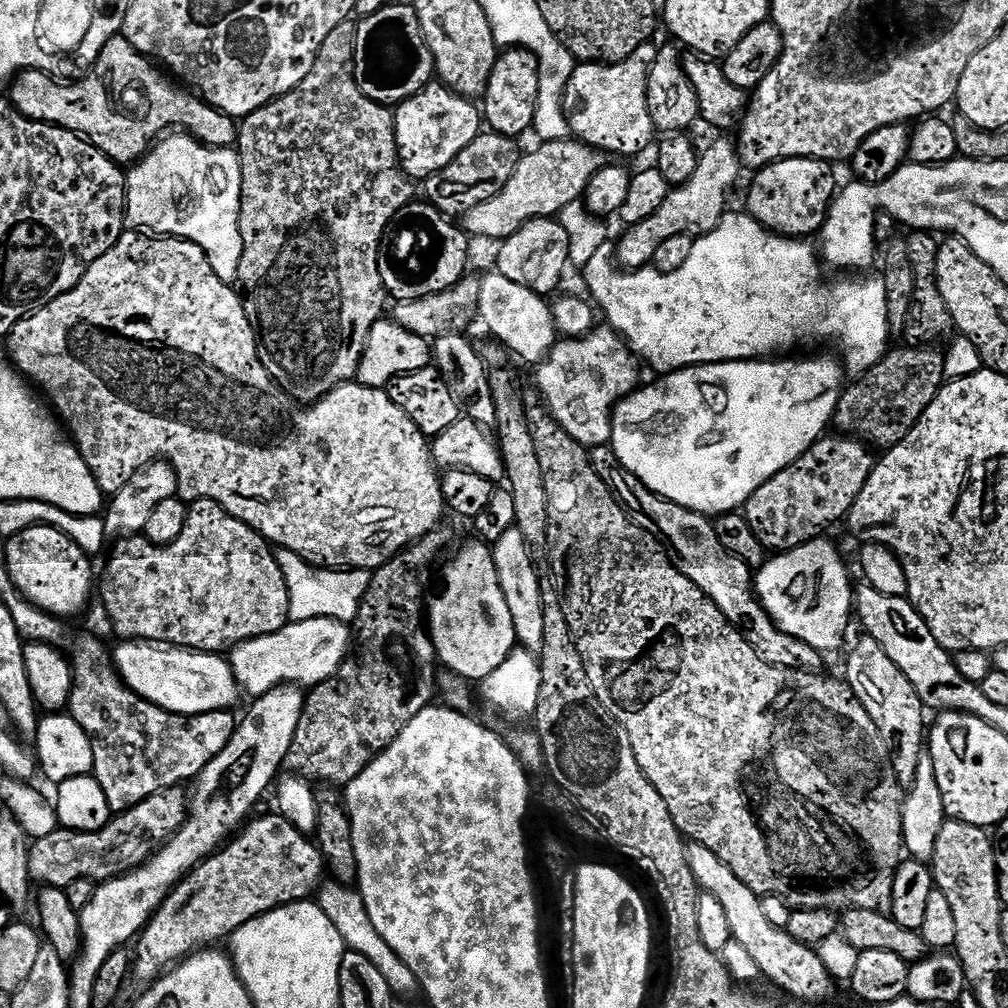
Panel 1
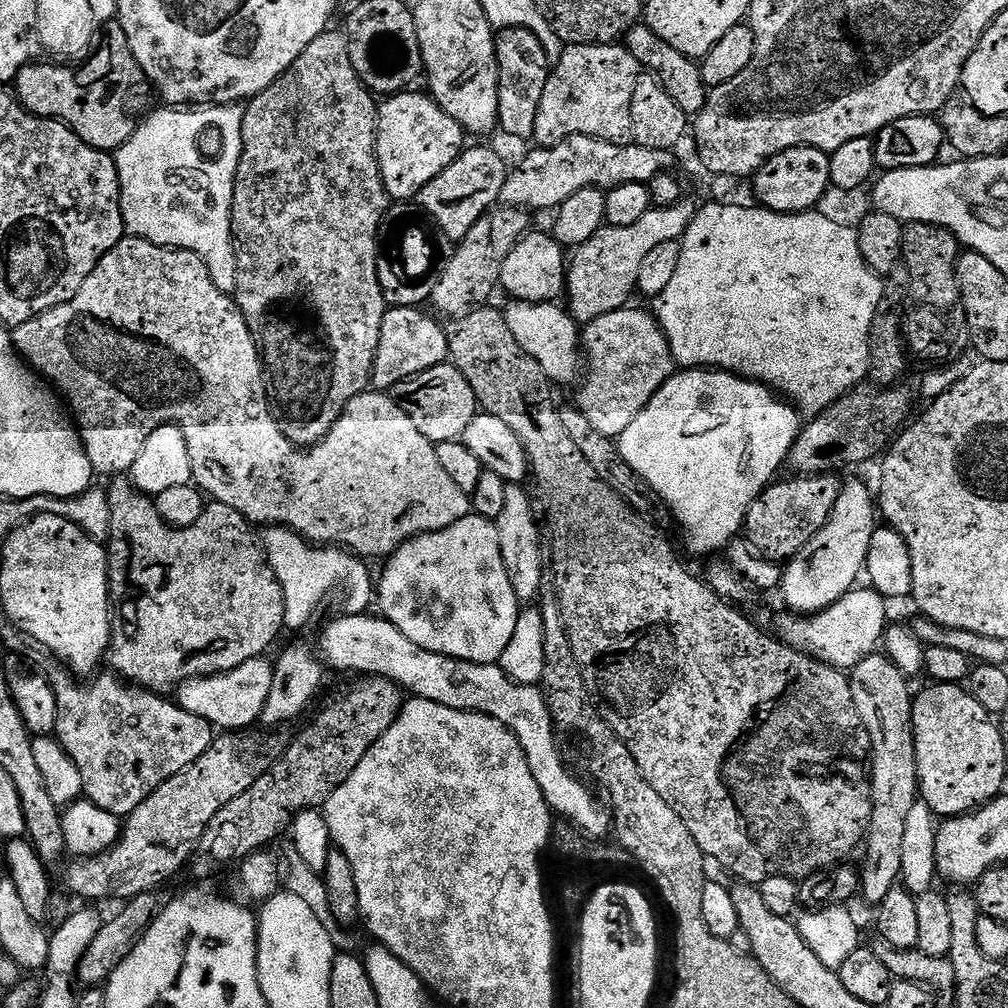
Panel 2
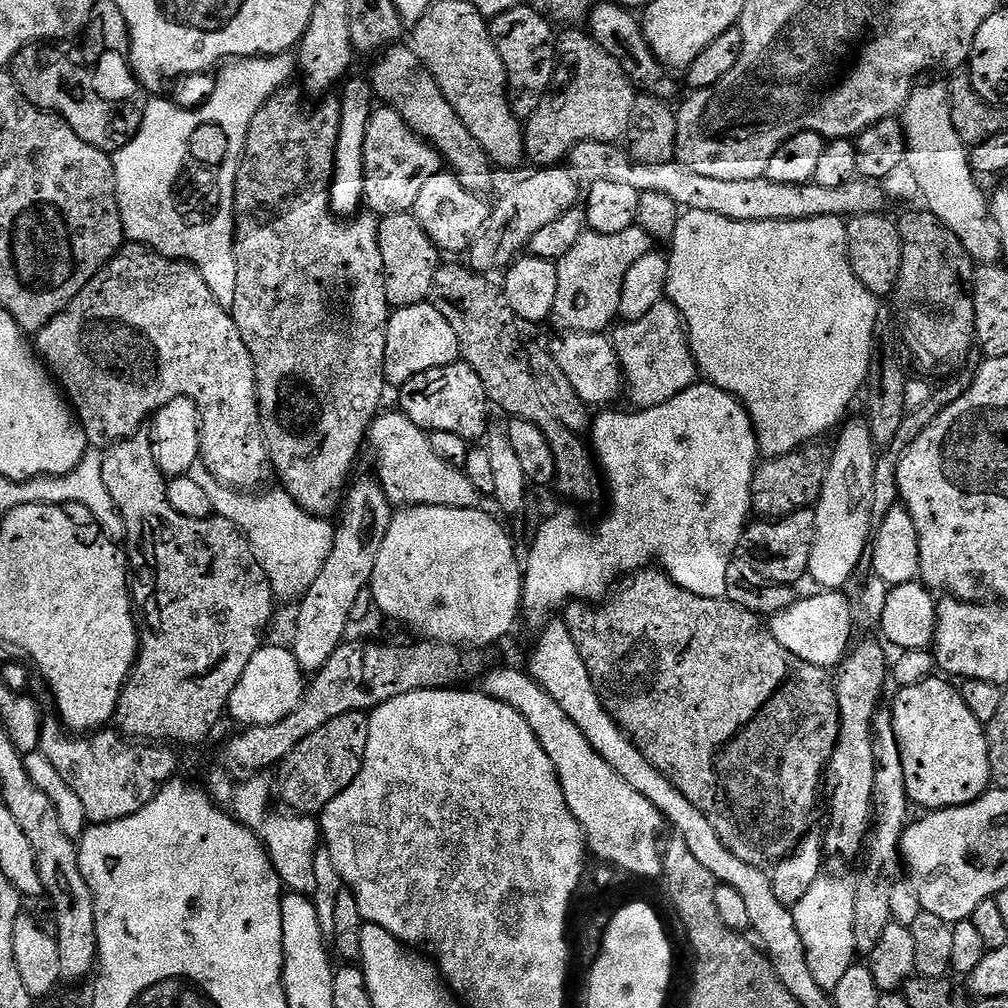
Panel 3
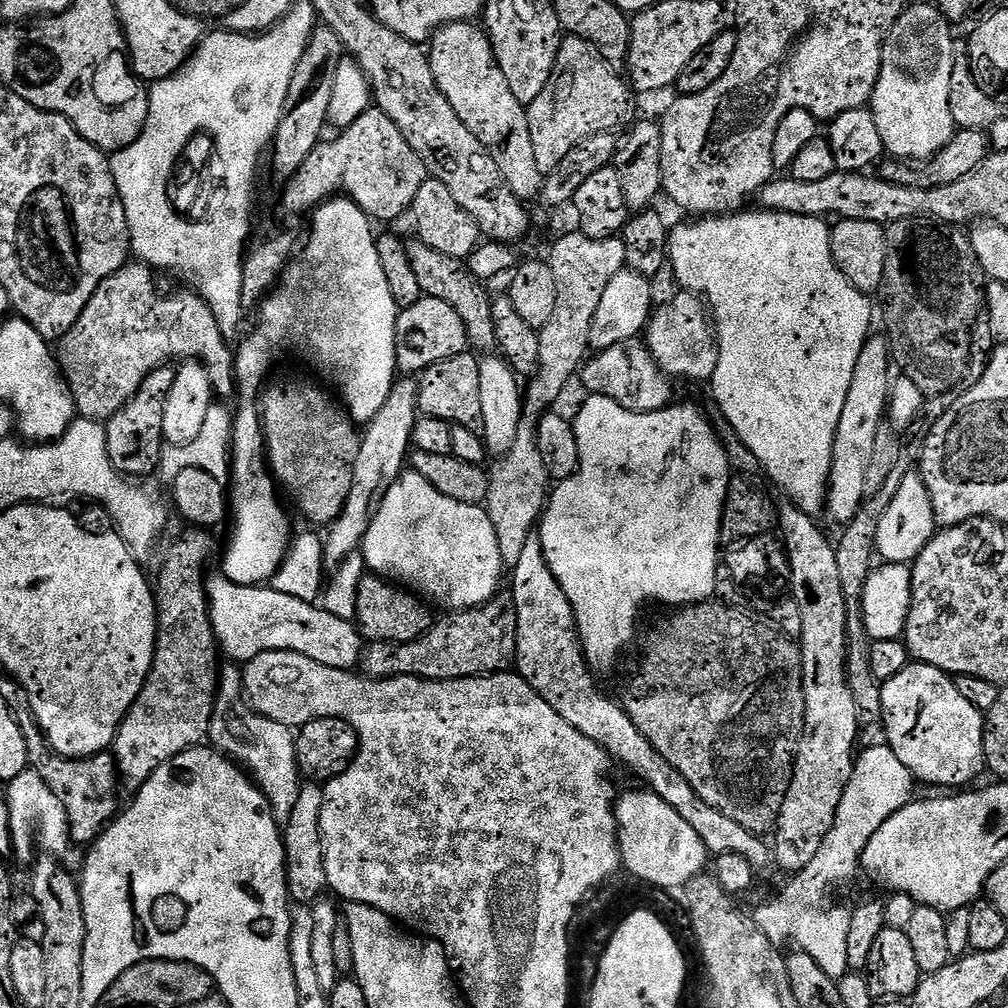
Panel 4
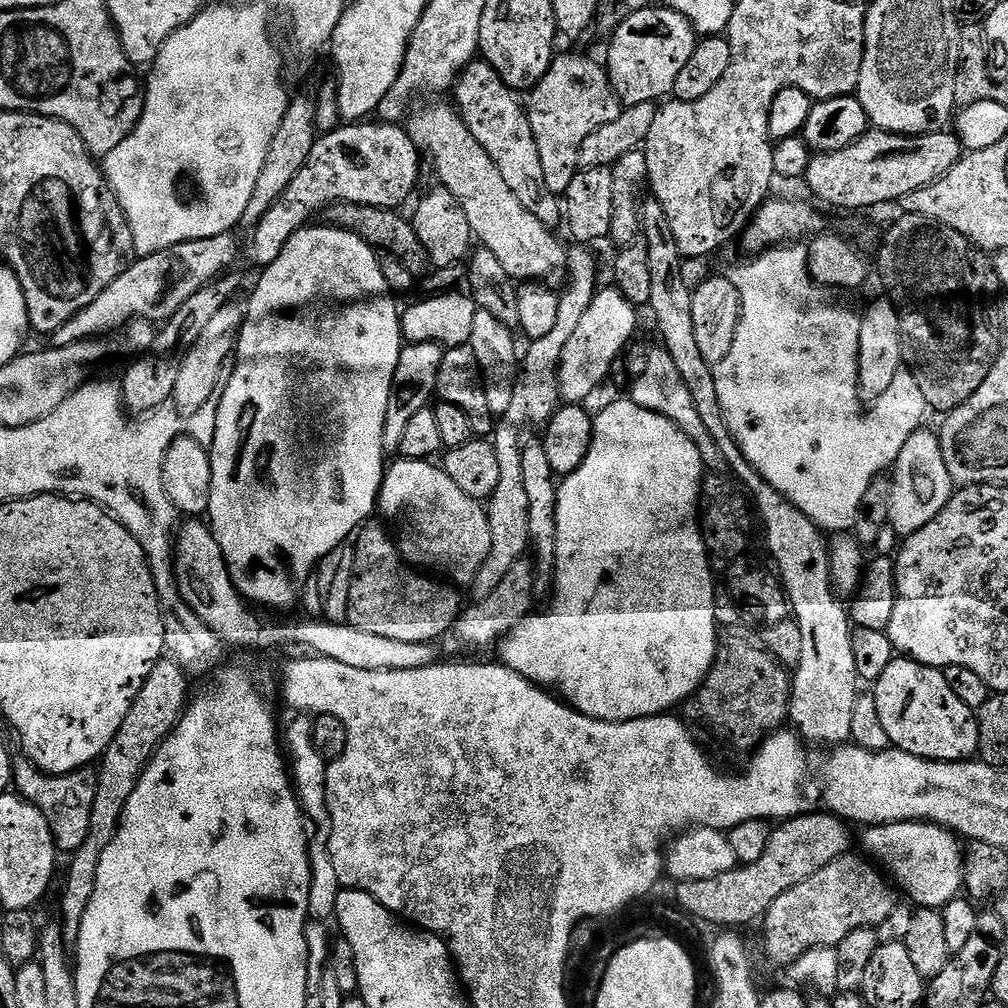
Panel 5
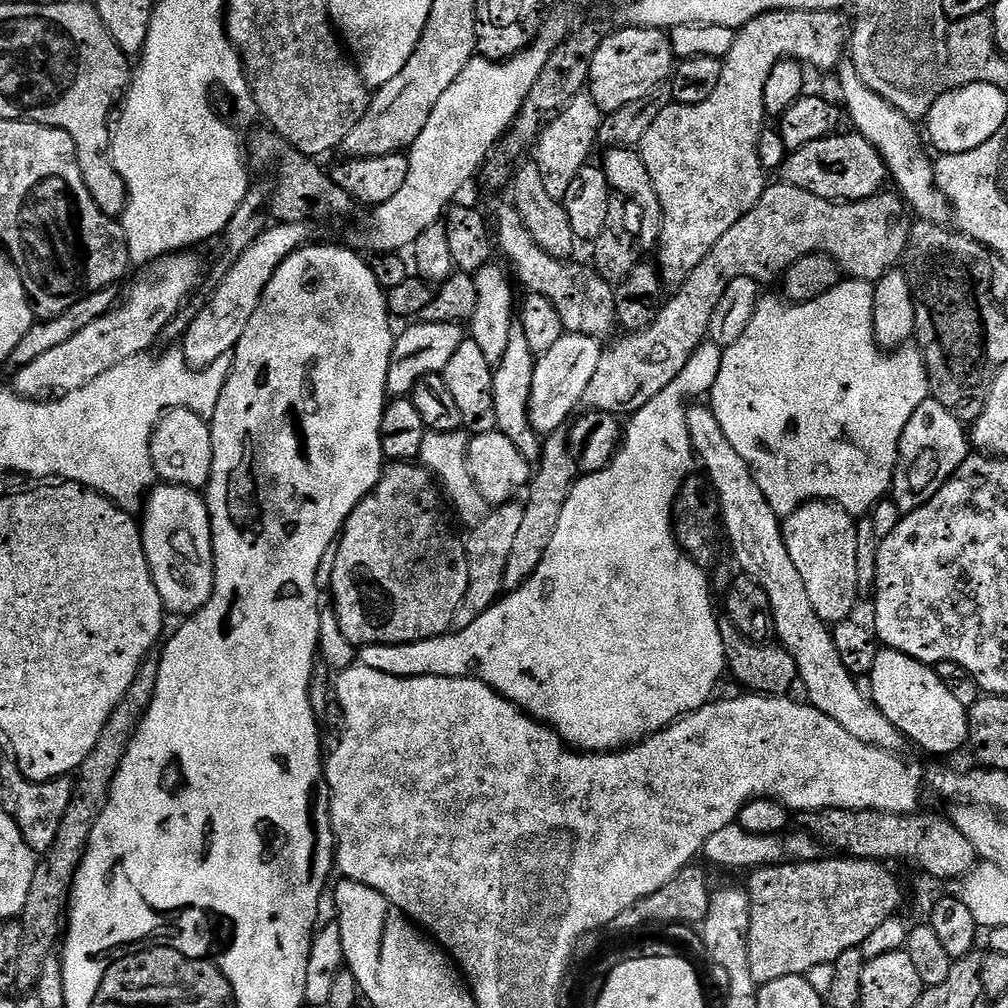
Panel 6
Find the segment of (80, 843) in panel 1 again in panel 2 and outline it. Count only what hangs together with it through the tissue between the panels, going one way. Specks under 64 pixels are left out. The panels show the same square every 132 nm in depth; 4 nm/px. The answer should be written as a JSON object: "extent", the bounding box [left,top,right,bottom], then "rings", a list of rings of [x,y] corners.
{"extent":[67,734,273,902],"rings":[[[252,734],[217,735],[206,750],[206,754],[198,758],[198,762],[174,774],[174,778],[164,780],[162,786],[158,786],[158,790],[154,790],[154,794],[150,794],[150,798],[146,798],[146,802],[142,802],[142,806],[134,809],[123,821],[120,838],[113,848],[109,848],[100,856],[76,858],[71,861],[73,864],[68,868],[67,891],[73,897],[81,896],[84,902],[96,902],[92,900],[127,902],[138,894],[157,891],[161,887],[159,884],[164,884],[171,876],[178,875],[183,870],[184,863],[191,858],[192,852],[194,856],[197,851],[210,818],[214,818],[214,814],[218,814],[218,810],[222,810],[226,802],[234,802],[238,794],[246,794],[246,790],[250,790],[250,786],[254,786],[254,782],[258,782],[260,775],[272,765],[273,757],[263,756],[260,753],[259,742],[248,735]]]}

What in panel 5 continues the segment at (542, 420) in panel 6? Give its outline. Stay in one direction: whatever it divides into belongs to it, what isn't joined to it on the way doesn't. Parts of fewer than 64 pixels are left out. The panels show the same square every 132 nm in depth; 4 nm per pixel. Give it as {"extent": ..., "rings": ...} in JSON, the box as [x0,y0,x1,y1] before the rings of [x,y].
{"extent":[560,286,637,404],"rings":[[[615,286],[601,287],[590,310],[574,329],[566,350],[560,359],[560,399],[570,404],[580,404],[612,372],[612,363],[620,356],[636,332],[637,305],[629,302]]]}

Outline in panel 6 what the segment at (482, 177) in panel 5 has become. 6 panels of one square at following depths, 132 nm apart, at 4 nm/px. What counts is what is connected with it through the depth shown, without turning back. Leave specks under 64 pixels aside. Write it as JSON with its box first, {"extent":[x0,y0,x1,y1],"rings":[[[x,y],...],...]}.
{"extent":[494,207,617,338],"rings":[[[507,207],[497,214],[496,220],[494,216],[494,240],[499,251],[501,248],[505,258],[512,263],[511,273],[520,278],[522,287],[528,288],[524,290],[554,302],[554,310],[558,310],[558,318],[562,318],[565,333],[605,338],[617,331],[615,287],[602,279],[595,267],[588,265],[587,268],[584,264],[575,264],[575,259],[559,260],[546,254],[546,250],[530,238],[530,230],[526,230],[526,222],[515,207]]]}

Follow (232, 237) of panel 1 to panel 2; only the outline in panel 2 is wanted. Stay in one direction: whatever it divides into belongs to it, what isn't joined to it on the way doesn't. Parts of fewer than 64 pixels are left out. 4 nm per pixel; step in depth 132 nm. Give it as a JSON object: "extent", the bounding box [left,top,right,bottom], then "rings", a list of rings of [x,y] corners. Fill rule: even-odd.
{"extent":[114,106,244,293],"rings":[[[164,106],[161,109],[141,119],[136,133],[114,153],[125,233],[154,242],[159,248],[181,248],[198,254],[202,262],[206,262],[214,286],[223,292],[235,293],[238,266],[236,242],[232,239],[232,208],[224,208],[220,220],[172,220],[172,184],[176,184],[176,168],[188,168],[188,136],[196,136],[200,128],[218,126],[218,132],[228,132],[228,156],[224,156],[224,164],[216,164],[216,168],[204,164],[204,172],[200,172],[196,184],[208,184],[208,196],[212,196],[212,192],[216,192],[216,196],[228,196],[224,172],[236,172],[240,165],[244,108],[204,106],[199,110],[173,110]],[[216,172],[220,172],[220,180],[216,180]],[[216,184],[224,184],[224,188],[216,188]]]}

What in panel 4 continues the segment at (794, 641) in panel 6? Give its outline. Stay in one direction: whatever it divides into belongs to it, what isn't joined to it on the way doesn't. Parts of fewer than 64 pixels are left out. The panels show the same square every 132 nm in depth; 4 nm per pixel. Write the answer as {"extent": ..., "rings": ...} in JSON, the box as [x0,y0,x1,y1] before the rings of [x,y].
{"extent":[578,338,674,412],"rings":[[[640,338],[596,352],[583,365],[578,380],[584,383],[585,393],[610,398],[631,412],[657,412],[669,407],[674,400],[673,381],[660,368],[647,343]]]}

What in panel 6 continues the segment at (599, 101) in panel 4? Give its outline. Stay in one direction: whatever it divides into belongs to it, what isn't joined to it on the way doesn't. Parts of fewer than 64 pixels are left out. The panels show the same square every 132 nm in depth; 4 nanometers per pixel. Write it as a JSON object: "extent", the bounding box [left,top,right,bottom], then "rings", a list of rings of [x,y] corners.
{"extent":[534,95,602,202],"rings":[[[576,95],[552,122],[540,129],[534,145],[534,163],[542,170],[542,182],[546,185],[550,198],[561,202],[566,198],[566,190],[574,183],[578,170],[593,159],[592,151],[598,148],[602,113],[592,97]]]}

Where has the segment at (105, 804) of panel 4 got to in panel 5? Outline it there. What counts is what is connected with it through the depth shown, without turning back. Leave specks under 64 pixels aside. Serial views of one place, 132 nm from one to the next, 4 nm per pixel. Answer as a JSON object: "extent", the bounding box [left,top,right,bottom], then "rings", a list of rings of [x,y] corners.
{"extent":[12,758,98,854],"rings":[[[16,758],[12,761],[12,782],[15,791],[29,800],[46,818],[56,847],[61,853],[71,854],[86,842],[86,834],[90,830],[90,810],[94,810],[94,794],[98,790],[97,769],[89,766],[67,772],[61,776],[53,776],[44,772],[32,760]]]}

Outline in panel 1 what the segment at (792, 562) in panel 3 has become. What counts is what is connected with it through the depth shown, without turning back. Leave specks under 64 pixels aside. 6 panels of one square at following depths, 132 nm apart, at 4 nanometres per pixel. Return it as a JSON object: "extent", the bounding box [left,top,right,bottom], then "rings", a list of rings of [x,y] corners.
{"extent":[746,434,874,554],"rings":[[[848,434],[835,435],[817,440],[809,452],[802,454],[802,458],[798,458],[786,470],[774,474],[770,482],[766,482],[749,498],[746,515],[750,522],[750,530],[758,538],[758,542],[762,542],[765,550],[776,554],[789,552],[806,542],[823,537],[827,533],[824,531],[831,524],[836,524],[839,520],[841,523],[847,517],[858,494],[862,494],[874,467],[874,459],[872,460],[871,454],[868,453],[869,445]]]}

